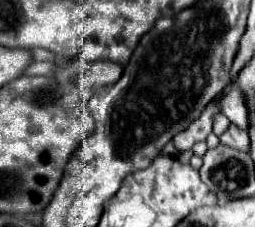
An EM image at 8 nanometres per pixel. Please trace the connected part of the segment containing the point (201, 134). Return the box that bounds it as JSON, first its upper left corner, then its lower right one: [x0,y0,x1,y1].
[173,102,219,150]

